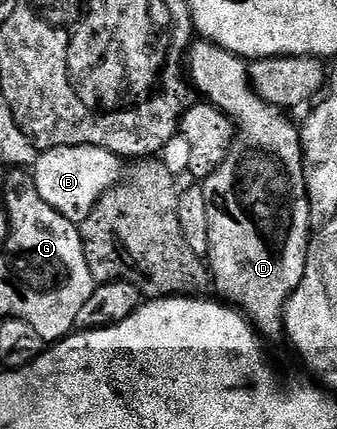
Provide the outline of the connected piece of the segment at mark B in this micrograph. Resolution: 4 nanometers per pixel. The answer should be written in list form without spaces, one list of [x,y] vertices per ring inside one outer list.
[[[64,146],[63,148],[47,148],[35,159],[32,175],[36,182],[36,190],[40,190],[40,198],[52,206],[64,218],[81,222],[92,214],[92,210],[100,202],[100,198],[110,188],[115,188],[124,176],[123,157],[96,146]]]

